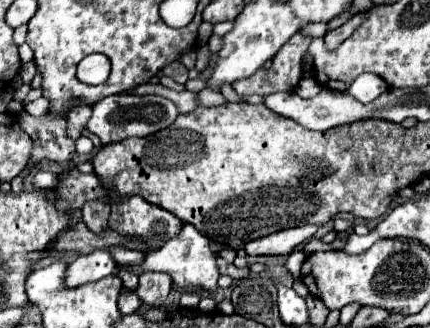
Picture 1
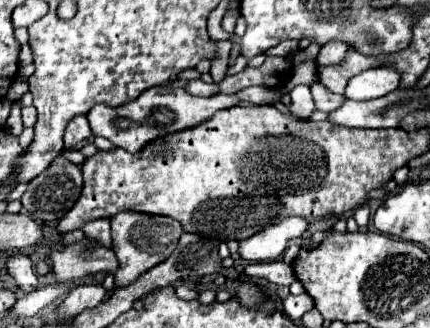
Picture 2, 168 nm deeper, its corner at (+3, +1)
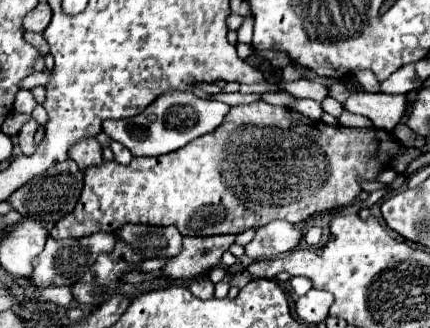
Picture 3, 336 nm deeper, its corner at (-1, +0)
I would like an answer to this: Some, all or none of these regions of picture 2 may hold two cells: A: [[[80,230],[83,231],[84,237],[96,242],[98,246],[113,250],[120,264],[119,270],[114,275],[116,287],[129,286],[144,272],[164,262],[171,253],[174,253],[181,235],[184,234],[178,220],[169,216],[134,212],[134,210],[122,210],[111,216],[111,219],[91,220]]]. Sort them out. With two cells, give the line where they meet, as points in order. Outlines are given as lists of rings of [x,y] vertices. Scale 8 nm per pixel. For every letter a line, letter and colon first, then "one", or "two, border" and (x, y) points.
A: two, border (110, 219), (109, 229), (112, 248)

